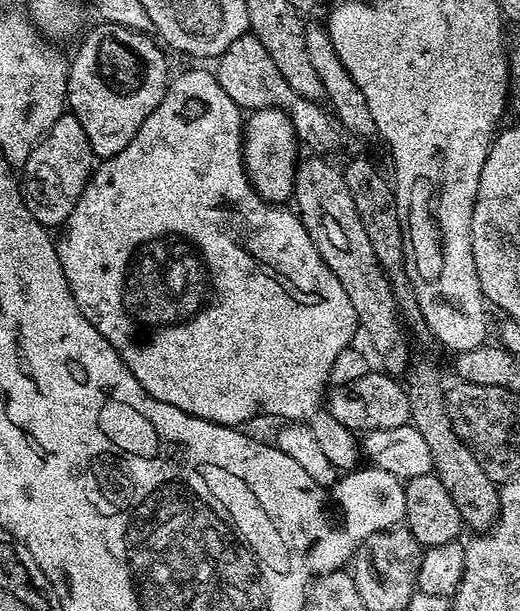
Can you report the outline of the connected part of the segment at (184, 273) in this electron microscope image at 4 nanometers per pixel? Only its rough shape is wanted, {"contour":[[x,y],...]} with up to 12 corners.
{"contour":[[211,71],[167,85],[56,238],[156,402],[324,407],[358,317],[255,192]]}

